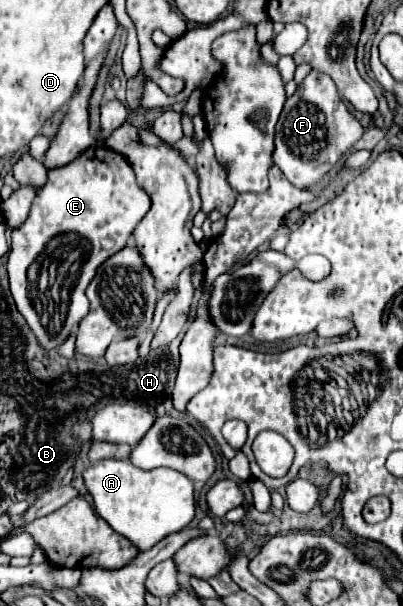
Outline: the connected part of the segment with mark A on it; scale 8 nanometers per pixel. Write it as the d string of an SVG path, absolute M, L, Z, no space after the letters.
M101 460L83 470L83 480L97 514L107 520L115 532L129 538L139 550L151 548L165 536L183 530L193 520L193 484L177 470L141 470L129 460Z

